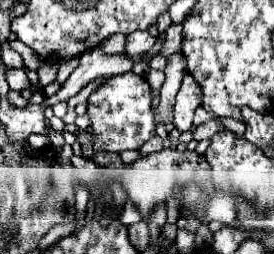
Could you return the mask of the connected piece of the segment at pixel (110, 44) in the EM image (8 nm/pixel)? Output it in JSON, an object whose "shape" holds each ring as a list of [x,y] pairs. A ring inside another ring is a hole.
{"shape":[[[112,34],[98,48],[104,54],[124,54],[126,52],[126,36],[124,34]]]}

